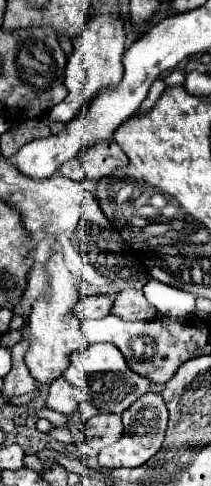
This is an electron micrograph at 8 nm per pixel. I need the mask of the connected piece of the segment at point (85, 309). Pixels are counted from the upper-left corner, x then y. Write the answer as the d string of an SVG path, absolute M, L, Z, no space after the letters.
M86 297L86 299L76 303L74 315L80 321L100 319L100 317L106 317L110 313L110 305L112 305L112 297Z

